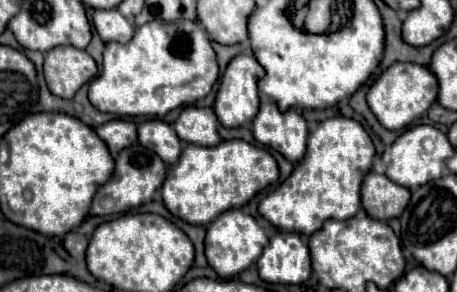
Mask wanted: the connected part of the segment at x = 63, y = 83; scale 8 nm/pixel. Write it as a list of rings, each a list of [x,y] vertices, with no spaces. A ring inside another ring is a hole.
[[[57,46],[45,54],[43,74],[51,94],[59,98],[73,98],[83,84],[95,78],[97,64],[85,50]]]

